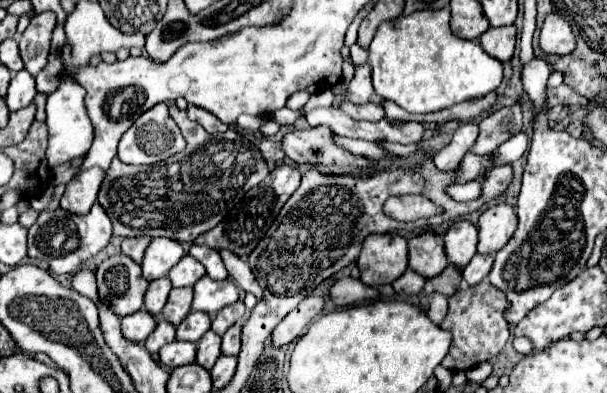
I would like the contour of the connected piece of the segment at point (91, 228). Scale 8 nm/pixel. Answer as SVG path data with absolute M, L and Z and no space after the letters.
M63 184L55 185L55 191L52 201L47 212L41 212L37 222L29 228L27 232L27 244L29 244L29 256L31 258L39 258L49 262L51 266L51 274L53 276L61 276L61 274L75 274L81 264L85 260L89 260L91 256L95 256L97 252L101 252L111 238L111 220L109 216L103 212L103 208L99 208L99 204L95 204L91 208L89 214L79 216L79 214L71 214L67 210L58 208L61 194L64 194Z

